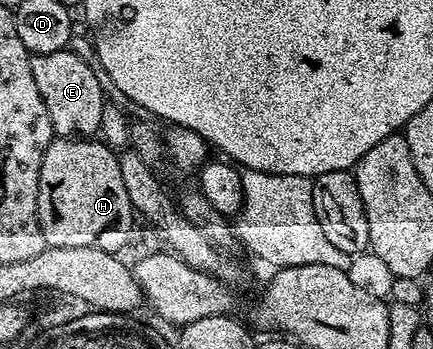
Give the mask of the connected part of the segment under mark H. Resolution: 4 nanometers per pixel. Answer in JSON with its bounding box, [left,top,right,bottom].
[37,137,135,252]

